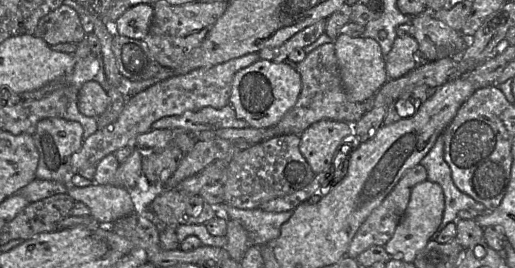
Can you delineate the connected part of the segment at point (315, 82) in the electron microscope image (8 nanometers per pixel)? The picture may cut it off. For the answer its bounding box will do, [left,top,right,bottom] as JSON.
[274,42,364,135]

